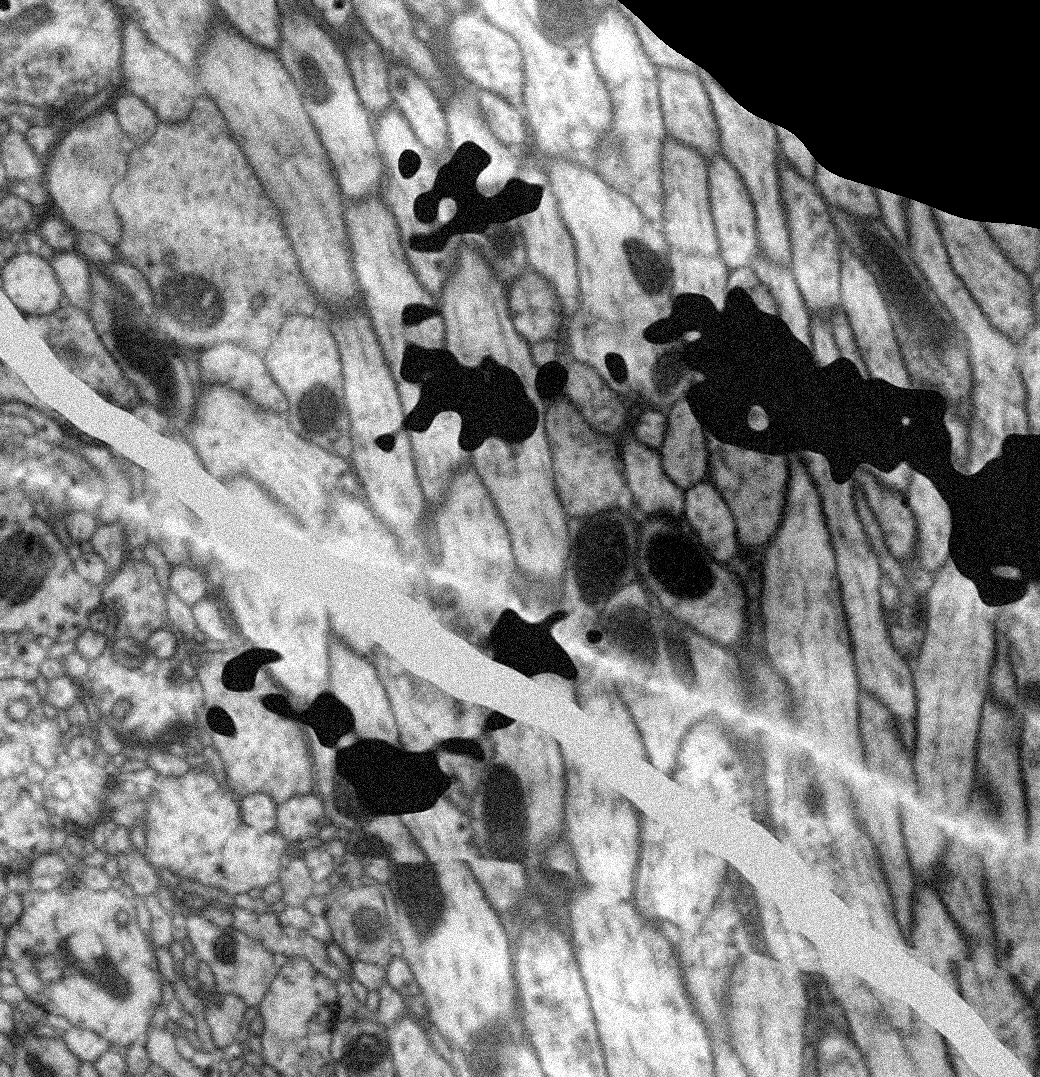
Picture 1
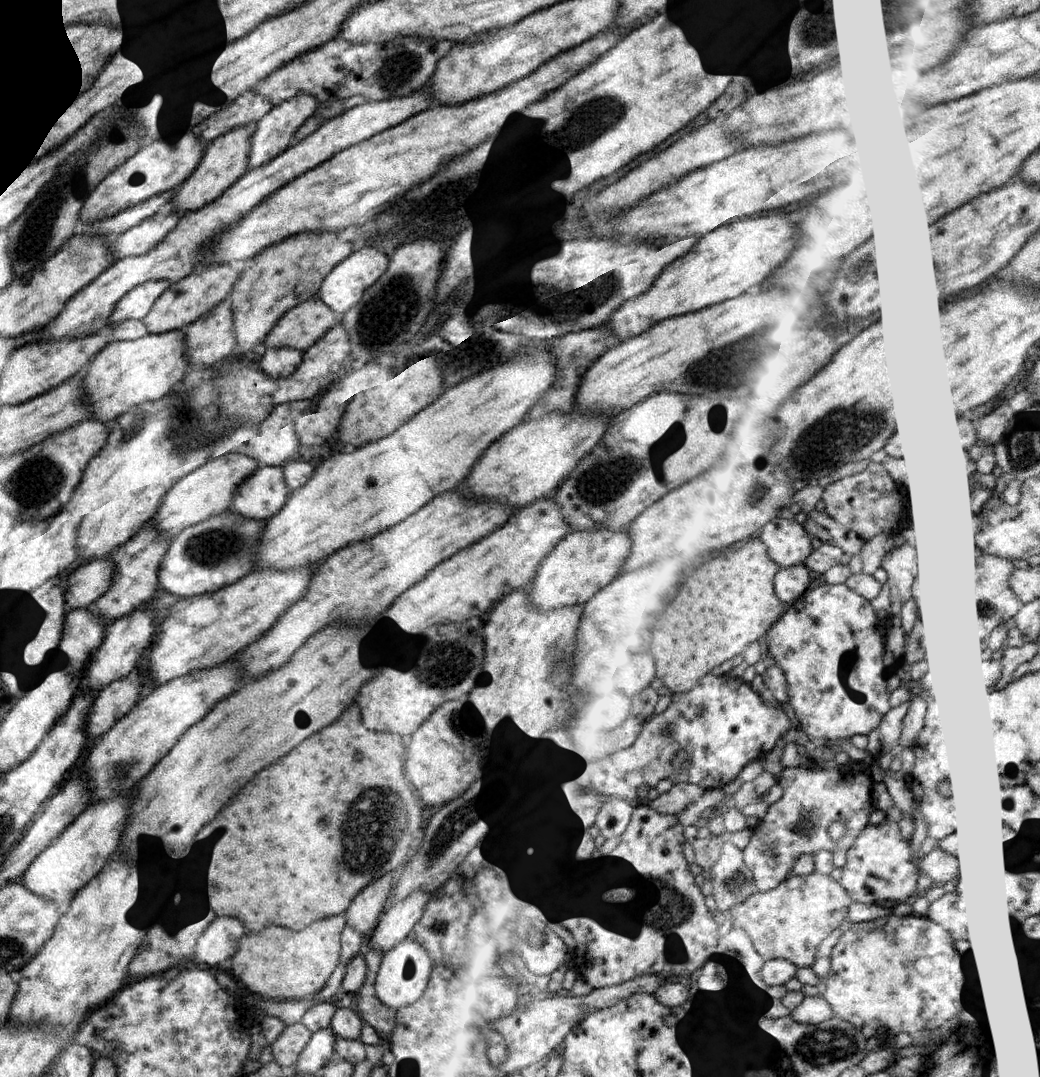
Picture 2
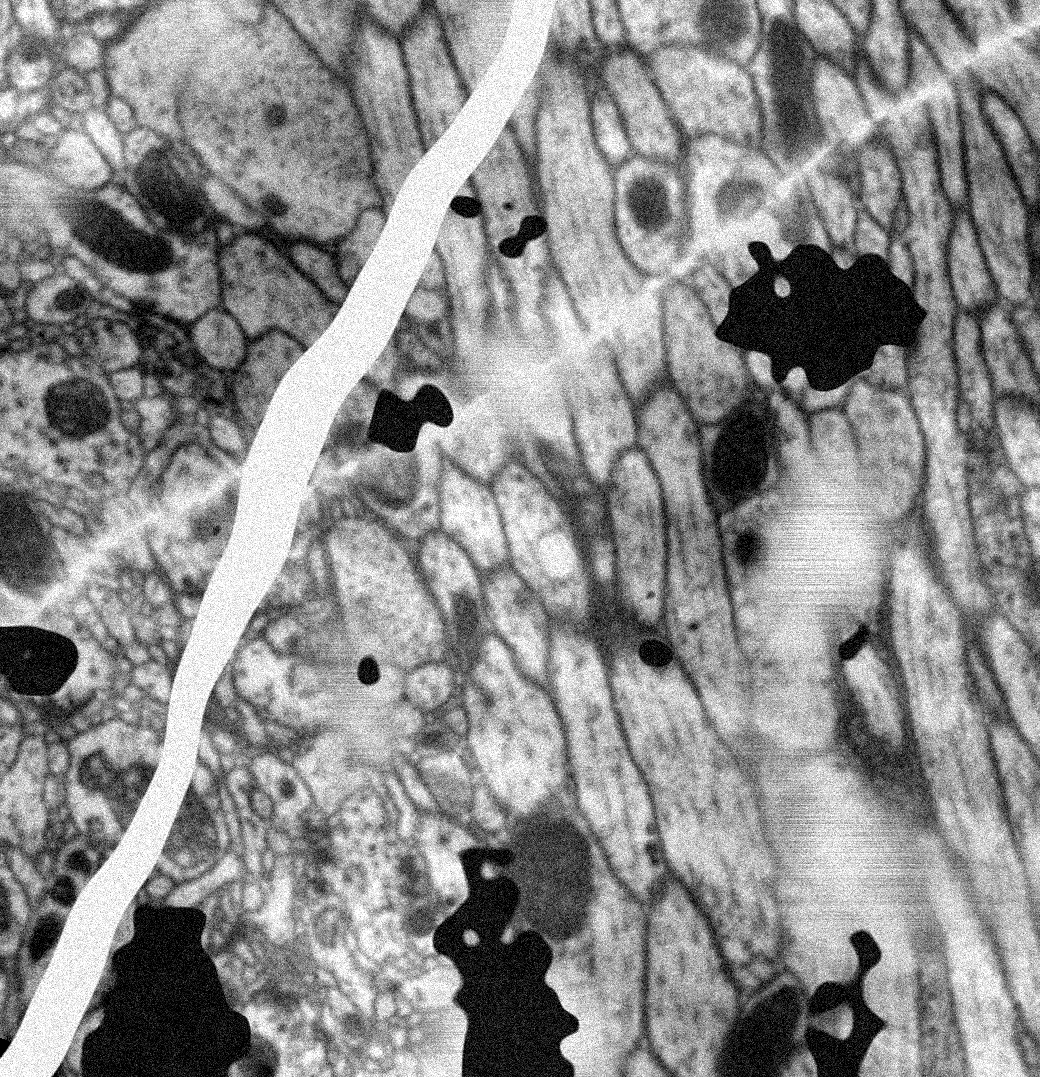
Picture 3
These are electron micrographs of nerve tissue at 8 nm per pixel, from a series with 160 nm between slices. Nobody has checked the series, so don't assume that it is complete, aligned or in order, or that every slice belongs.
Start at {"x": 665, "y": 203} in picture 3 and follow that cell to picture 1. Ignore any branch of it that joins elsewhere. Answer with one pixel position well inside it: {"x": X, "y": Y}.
{"x": 534, "y": 314}

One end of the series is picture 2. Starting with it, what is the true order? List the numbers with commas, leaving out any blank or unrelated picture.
2, 1, 3

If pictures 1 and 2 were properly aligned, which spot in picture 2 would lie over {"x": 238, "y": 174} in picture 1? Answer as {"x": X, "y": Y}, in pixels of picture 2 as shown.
{"x": 237, "y": 821}

